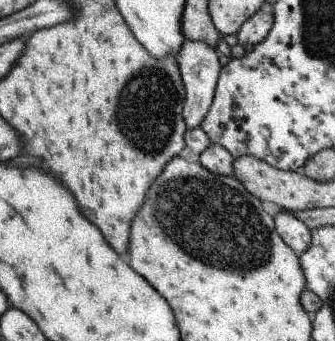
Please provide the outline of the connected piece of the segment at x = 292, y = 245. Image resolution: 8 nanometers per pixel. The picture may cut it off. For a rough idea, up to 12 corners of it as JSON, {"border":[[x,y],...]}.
{"border":[[281,211],[272,218],[278,237],[295,255],[309,250],[311,232]]}

